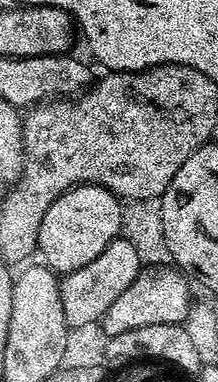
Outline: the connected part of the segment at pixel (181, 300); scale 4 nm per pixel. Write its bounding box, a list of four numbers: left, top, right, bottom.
[99,266,195,336]

